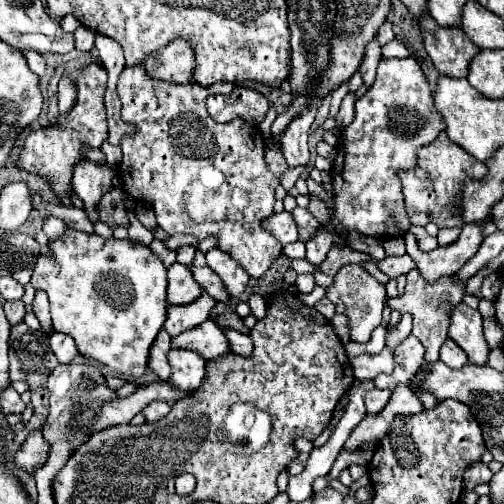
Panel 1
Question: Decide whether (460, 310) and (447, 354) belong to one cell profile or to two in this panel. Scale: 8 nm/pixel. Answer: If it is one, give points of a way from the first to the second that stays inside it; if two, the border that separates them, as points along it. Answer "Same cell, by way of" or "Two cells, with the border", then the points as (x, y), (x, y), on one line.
Two cells, with the border (449, 338), (452, 338), (465, 351), (465, 354), (469, 357), (469, 362)

